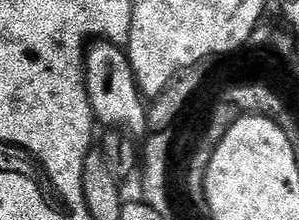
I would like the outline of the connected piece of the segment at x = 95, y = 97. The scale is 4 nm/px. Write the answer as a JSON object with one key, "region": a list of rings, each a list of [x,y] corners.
{"region":[[[97,39],[85,50],[85,90],[89,106],[94,118],[100,124],[102,121],[102,126],[124,129],[134,138],[141,139],[147,133],[147,105],[137,87],[137,76],[133,74],[128,52],[117,45],[120,44],[113,39]]]}

